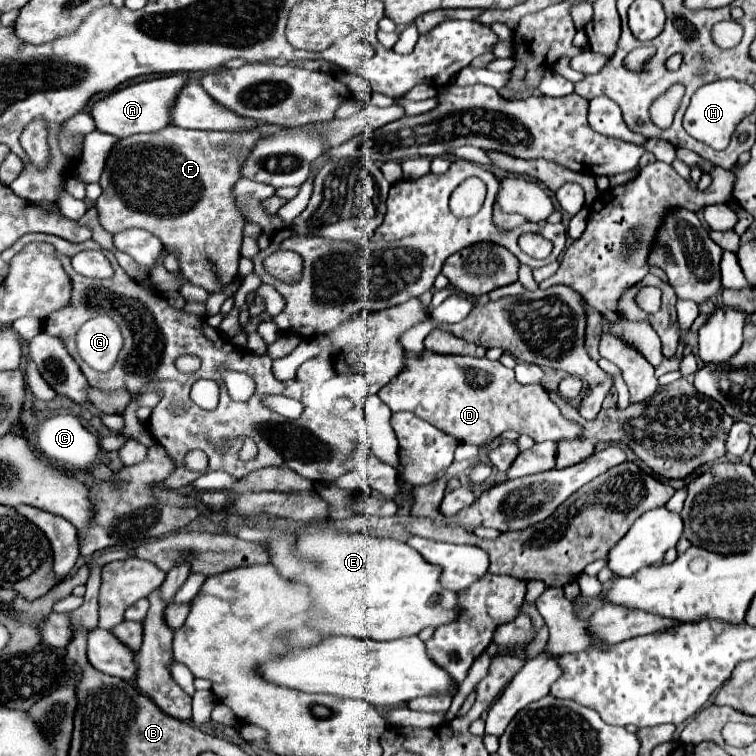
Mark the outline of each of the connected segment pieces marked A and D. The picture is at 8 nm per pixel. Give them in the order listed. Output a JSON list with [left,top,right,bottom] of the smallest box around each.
[[92,74,188,138],[378,350,582,444]]

